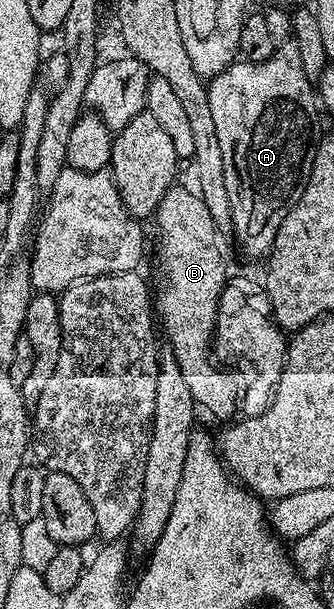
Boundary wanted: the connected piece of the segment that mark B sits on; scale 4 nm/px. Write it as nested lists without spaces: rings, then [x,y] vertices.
[[[171,188],[157,205],[157,261],[161,264],[162,285],[161,294],[155,297],[155,309],[164,340],[165,337],[169,340],[168,352],[175,355],[194,404],[205,407],[217,419],[229,421],[240,406],[241,383],[213,362],[219,299],[227,280],[225,257],[221,254],[221,245],[217,242],[219,230],[211,219],[211,211],[207,211],[207,203],[189,189]]]

